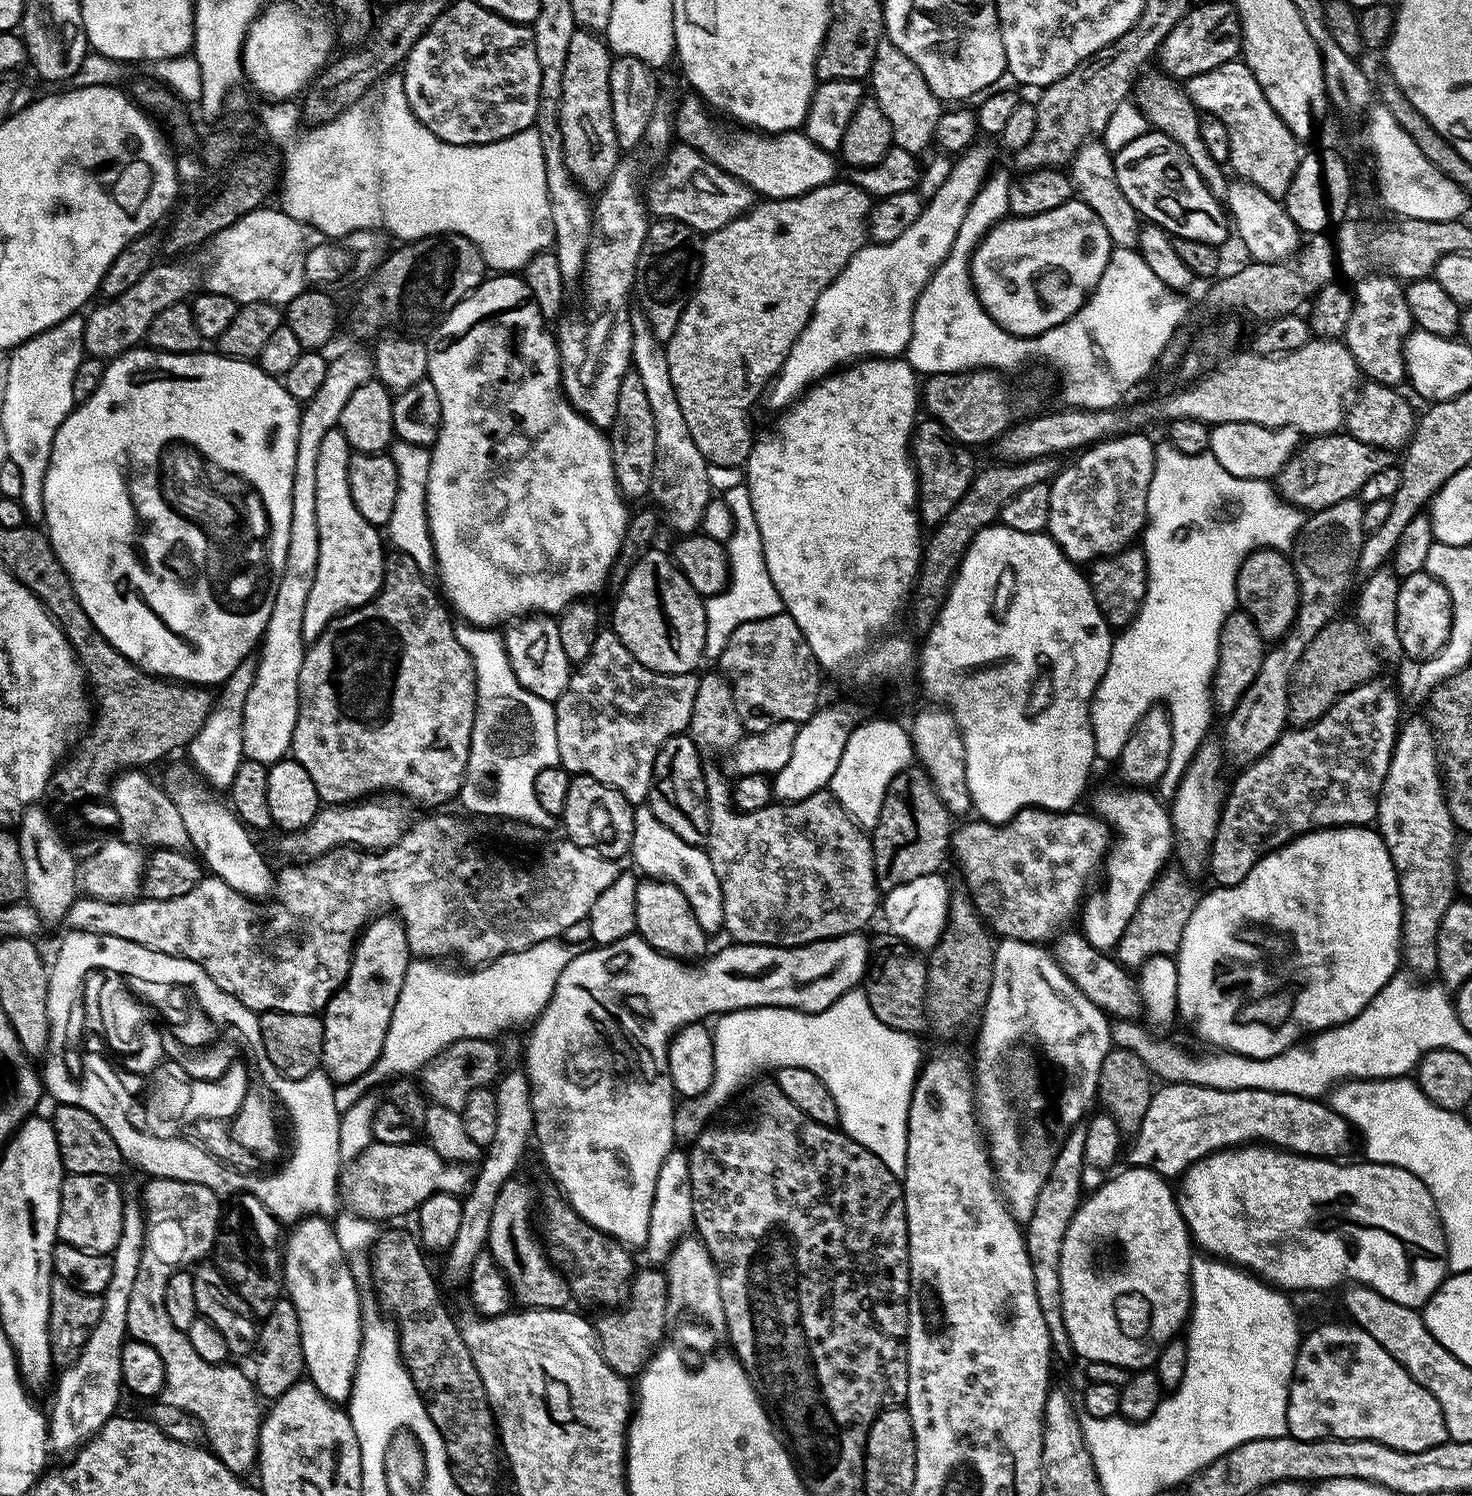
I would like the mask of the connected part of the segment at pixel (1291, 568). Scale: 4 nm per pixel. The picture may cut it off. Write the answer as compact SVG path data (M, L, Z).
M1269 546L1250 553L1242 562L1236 579L1237 605L1250 614L1250 618L1254 618L1254 626L1266 642L1280 640L1291 630L1300 605L1296 565L1280 552L1283 551L1279 547Z

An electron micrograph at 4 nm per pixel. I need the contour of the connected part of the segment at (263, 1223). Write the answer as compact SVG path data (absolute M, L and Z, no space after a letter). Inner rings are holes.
M237 1192L229 1200L232 1201L229 1204L227 1201L220 1218L220 1228L216 1231L214 1263L220 1269L220 1273L227 1278L234 1291L240 1295L249 1313L253 1317L263 1318L270 1314L270 1310L274 1310L276 1301L281 1299L284 1288L282 1232L280 1236L280 1228L276 1225L279 1224L277 1217L272 1216L270 1210L266 1210L264 1203L258 1198L254 1198L254 1194Z

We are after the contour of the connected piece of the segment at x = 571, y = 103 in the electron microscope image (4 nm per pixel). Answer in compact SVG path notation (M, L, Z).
M577 30L574 38L570 38L570 47L566 50L566 70L562 70L562 102L560 103L560 125L562 126L562 150L566 154L566 166L570 170L570 174L581 188L589 194L599 193L600 189L606 186L606 182L610 182L610 174L614 174L616 163L622 158L622 149L618 146L618 134L614 130L614 114L612 113L612 103L610 102L610 70L614 56L610 51L605 37L595 32L587 30Z

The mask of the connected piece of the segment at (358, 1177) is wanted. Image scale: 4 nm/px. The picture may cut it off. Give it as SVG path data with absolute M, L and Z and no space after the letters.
M372 1141L366 1150L349 1159L347 1164L338 1181L343 1205L356 1215L374 1222L413 1213L426 1198L438 1192L465 1196L472 1189L476 1173L473 1167L442 1159L426 1142L400 1144Z

